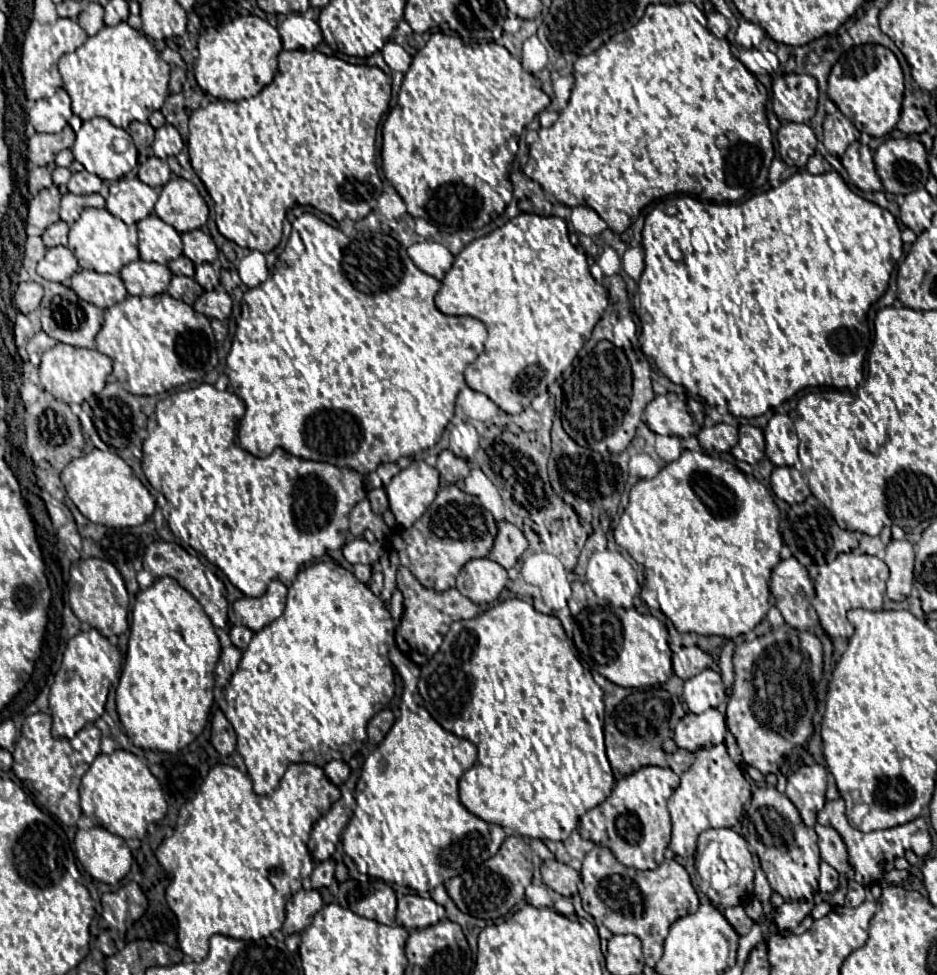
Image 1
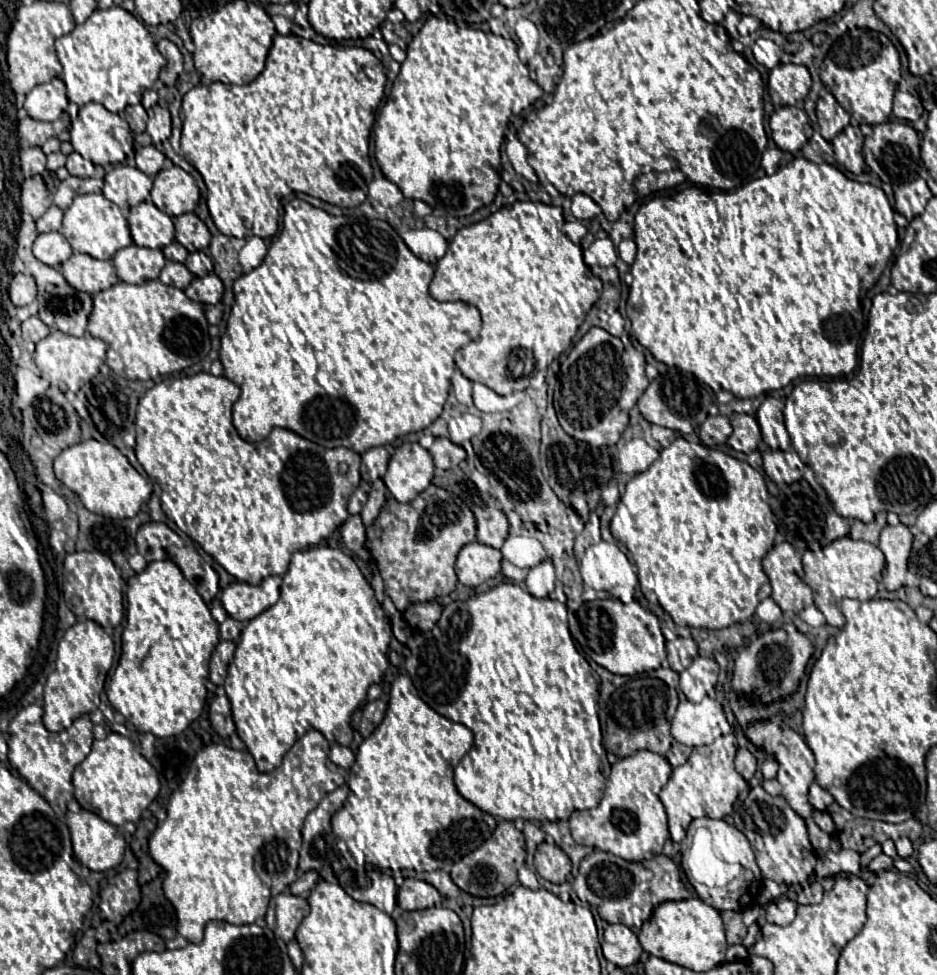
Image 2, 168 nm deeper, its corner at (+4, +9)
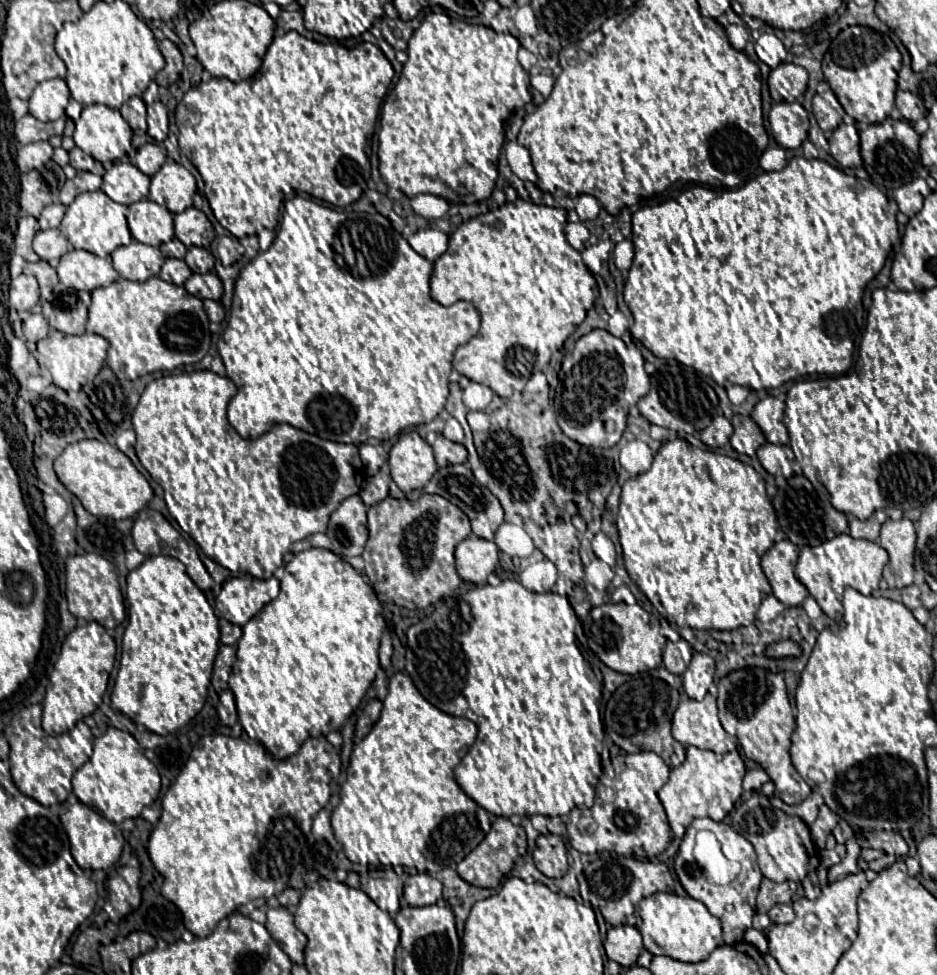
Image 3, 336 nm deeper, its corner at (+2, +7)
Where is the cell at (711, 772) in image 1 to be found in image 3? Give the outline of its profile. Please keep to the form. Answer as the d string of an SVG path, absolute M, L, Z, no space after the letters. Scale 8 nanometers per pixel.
M688 746L686 760L678 768L672 768L670 780L658 792L658 798L664 804L664 810L668 814L672 832L678 838L682 838L694 818L708 816L716 822L724 820L726 814L734 808L736 800L742 796L744 772L746 772L746 766L744 766L738 750L732 750L726 754L716 754L716 752Z

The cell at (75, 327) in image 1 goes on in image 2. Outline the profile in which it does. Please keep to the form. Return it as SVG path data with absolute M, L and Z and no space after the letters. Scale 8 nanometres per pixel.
M68 282L64 286L38 286L40 320L54 330L84 336L86 322L92 310L92 296L74 290Z

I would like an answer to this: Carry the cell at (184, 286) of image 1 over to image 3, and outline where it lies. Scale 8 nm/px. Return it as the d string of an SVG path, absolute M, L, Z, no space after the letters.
M168 258L168 260L164 262L164 266L162 266L162 270L160 270L158 276L160 276L164 282L172 282L172 284L182 286L182 284L192 276L192 272L190 272L190 268L186 266L184 260Z

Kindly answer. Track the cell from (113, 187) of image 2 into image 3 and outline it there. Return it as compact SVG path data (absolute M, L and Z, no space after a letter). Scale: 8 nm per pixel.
M116 162L104 174L102 192L114 202L130 206L148 196L148 186L150 186L150 176L140 172L134 164Z

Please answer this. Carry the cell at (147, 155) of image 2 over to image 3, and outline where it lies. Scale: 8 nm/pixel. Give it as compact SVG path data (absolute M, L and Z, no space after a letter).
M144 144L140 150L138 150L138 156L136 156L136 166L148 174L148 176L154 176L162 164L166 162L166 154L162 152L160 146L156 144Z

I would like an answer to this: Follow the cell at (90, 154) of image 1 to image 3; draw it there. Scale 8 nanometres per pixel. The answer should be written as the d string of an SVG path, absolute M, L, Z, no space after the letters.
M90 104L82 108L72 138L82 152L104 164L126 156L132 130L118 110L104 104Z

